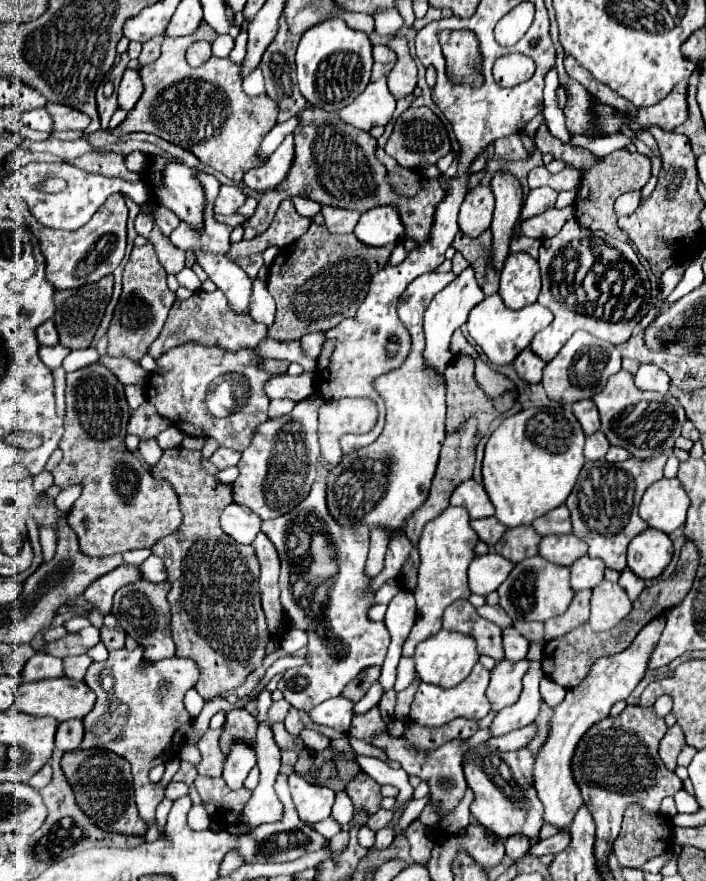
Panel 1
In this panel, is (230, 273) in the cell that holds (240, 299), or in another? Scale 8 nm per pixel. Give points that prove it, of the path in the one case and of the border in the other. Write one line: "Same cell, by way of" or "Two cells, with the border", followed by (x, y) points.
Same cell, by way of (237, 286)

